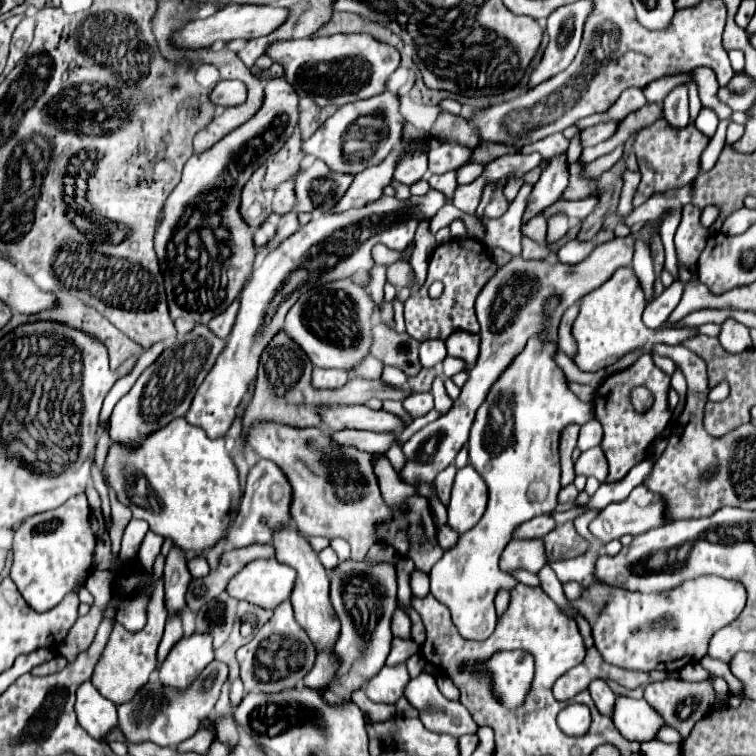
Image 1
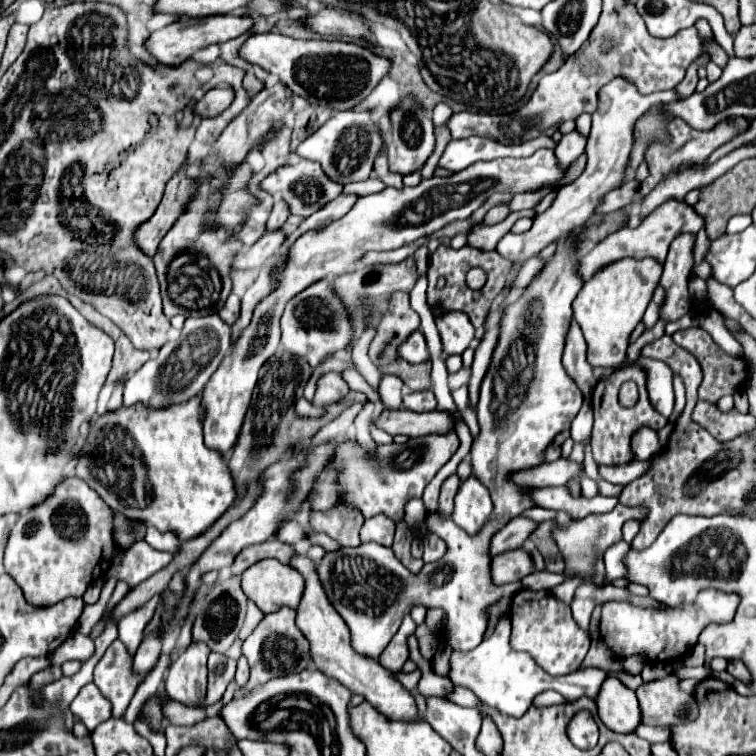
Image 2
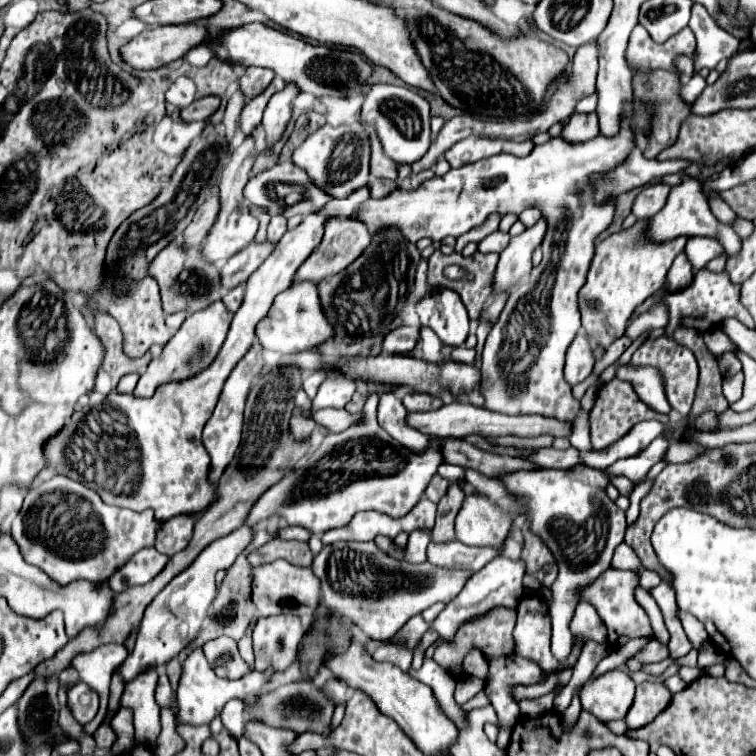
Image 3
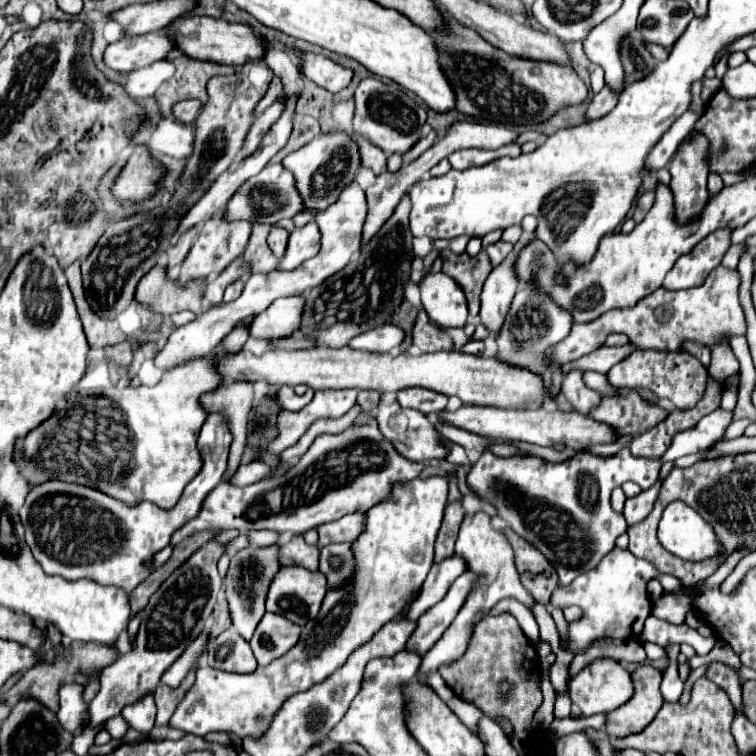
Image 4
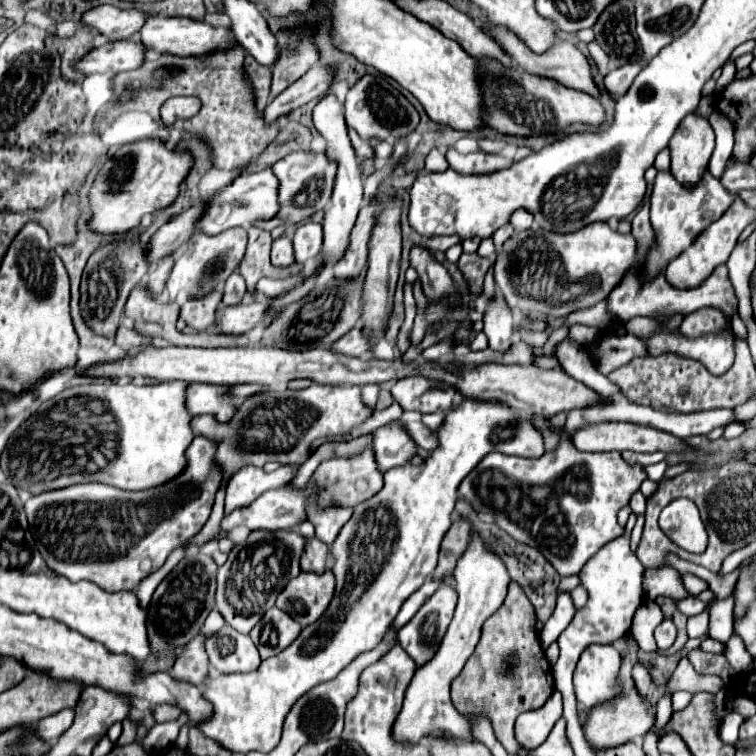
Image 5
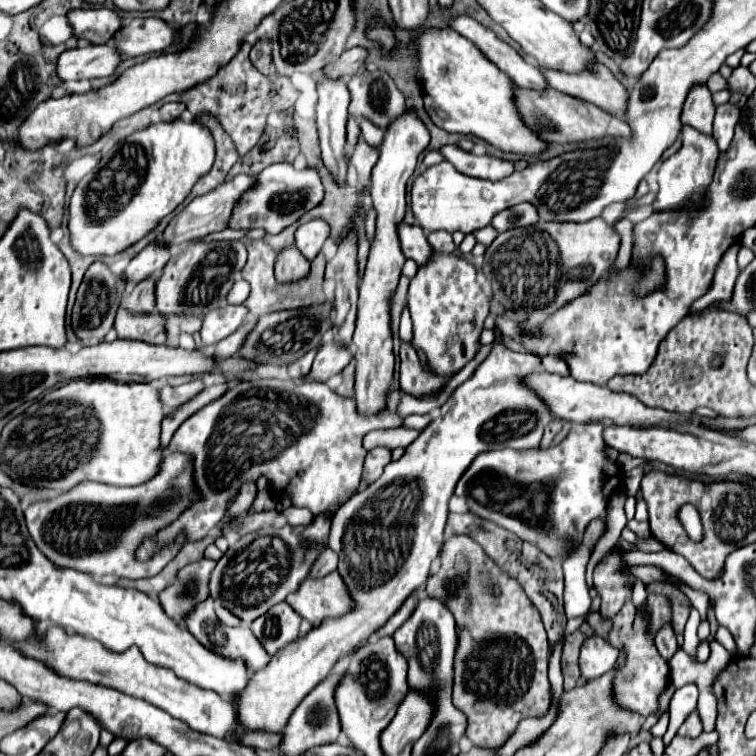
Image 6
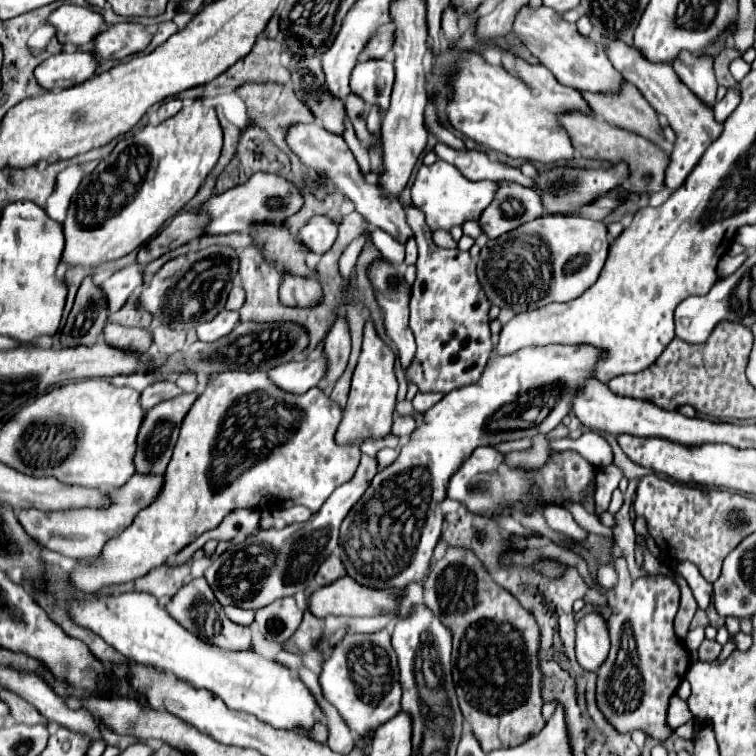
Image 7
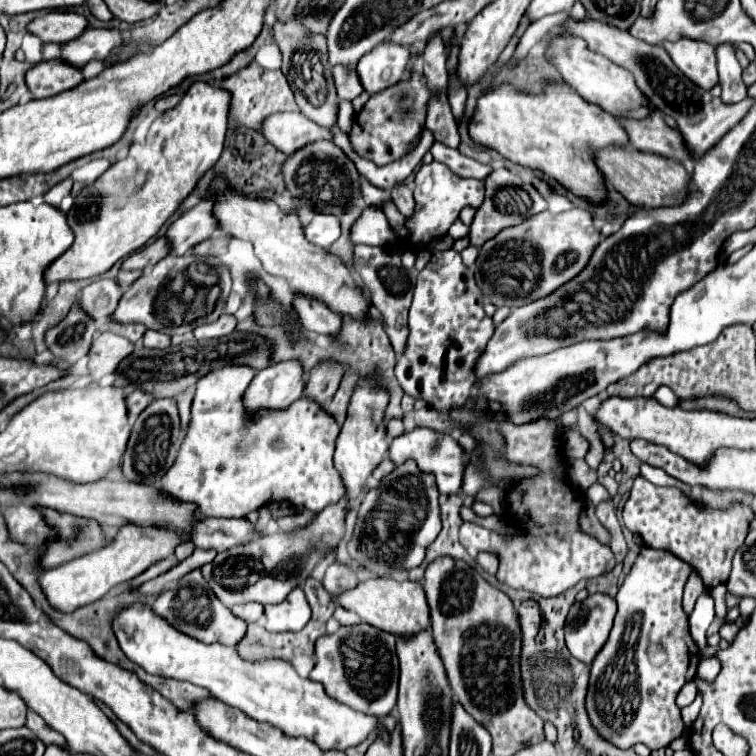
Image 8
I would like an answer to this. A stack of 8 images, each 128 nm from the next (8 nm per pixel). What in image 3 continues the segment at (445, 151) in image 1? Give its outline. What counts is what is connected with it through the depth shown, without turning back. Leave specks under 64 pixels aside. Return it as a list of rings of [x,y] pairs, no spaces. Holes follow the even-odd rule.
[[[470,136],[468,140],[460,140],[458,144],[454,144],[450,152],[446,152],[446,160],[450,162],[452,168],[460,168],[502,152],[508,152],[514,156],[526,156],[532,148],[534,148],[532,140],[510,142],[510,140],[490,140],[490,138]]]

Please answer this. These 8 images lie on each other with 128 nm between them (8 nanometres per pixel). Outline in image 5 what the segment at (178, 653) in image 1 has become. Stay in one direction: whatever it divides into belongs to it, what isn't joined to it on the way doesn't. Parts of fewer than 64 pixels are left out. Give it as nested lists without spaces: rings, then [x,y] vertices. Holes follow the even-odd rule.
[[[464,398],[454,410],[450,410],[440,424],[440,428],[434,432],[438,446],[430,452],[430,456],[418,464],[404,464],[390,468],[384,474],[384,486],[378,494],[374,494],[370,500],[364,500],[354,508],[352,518],[342,526],[342,532],[338,534],[338,540],[330,546],[330,554],[334,558],[332,572],[336,576],[336,594],[330,602],[330,608],[324,612],[324,616],[312,624],[306,626],[298,640],[286,648],[286,652],[280,652],[278,656],[266,658],[258,670],[246,672],[246,674],[222,674],[222,676],[208,676],[206,684],[208,690],[204,696],[214,704],[214,716],[208,722],[202,724],[190,724],[188,718],[182,714],[176,722],[164,722],[160,726],[150,728],[150,732],[140,740],[140,746],[146,752],[168,752],[178,736],[180,726],[198,726],[208,738],[216,740],[230,752],[272,752],[278,746],[278,740],[282,736],[282,724],[286,720],[286,714],[296,704],[296,700],[306,694],[310,688],[336,678],[336,674],[346,668],[356,656],[362,652],[368,652],[376,648],[382,642],[384,632],[390,628],[392,620],[396,618],[400,606],[404,600],[416,592],[434,572],[438,564],[438,550],[442,536],[450,528],[450,512],[454,510],[454,504],[458,500],[458,484],[464,480],[464,476],[492,450],[514,454],[522,458],[538,458],[544,454],[544,440],[542,432],[530,424],[530,418],[516,418],[516,412],[512,408],[506,408],[506,404],[494,404],[494,400],[470,400]]]

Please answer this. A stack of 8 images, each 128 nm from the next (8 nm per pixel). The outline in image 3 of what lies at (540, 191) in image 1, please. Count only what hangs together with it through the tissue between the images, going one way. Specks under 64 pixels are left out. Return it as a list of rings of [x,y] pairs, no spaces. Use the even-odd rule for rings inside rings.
[[[574,114],[566,128],[562,130],[562,136],[568,142],[586,142],[598,134],[598,114]]]

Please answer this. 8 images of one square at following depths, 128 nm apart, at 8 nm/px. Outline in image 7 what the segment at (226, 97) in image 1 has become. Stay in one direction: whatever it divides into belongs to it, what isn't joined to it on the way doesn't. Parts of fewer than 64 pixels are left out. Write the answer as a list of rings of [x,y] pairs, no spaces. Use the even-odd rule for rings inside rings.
[[[170,100],[170,102],[166,102],[166,104],[160,106],[158,116],[160,116],[160,120],[166,120],[166,118],[174,116],[180,108],[182,108],[182,100]]]

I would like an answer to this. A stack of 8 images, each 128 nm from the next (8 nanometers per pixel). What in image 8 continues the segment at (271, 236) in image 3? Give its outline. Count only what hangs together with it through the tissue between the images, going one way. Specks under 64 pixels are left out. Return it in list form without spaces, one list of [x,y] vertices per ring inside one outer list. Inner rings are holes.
[[[296,296],[292,300],[296,316],[302,324],[302,328],[310,334],[318,332],[324,336],[334,338],[340,332],[340,316],[326,308],[320,300],[306,298],[306,296]]]

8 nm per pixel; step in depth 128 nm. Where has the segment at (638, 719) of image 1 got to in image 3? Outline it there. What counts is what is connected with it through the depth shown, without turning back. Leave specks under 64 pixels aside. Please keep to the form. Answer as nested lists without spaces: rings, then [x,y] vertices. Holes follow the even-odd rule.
[[[610,670],[600,678],[590,678],[580,688],[582,708],[592,712],[602,722],[620,720],[626,716],[634,700],[634,680],[622,670]]]

